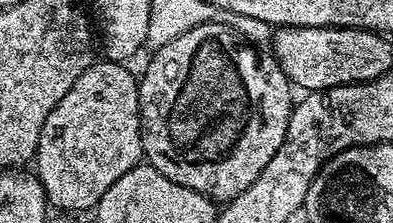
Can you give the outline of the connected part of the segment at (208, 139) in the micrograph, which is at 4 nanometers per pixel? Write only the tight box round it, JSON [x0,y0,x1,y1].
[139,23,293,205]

